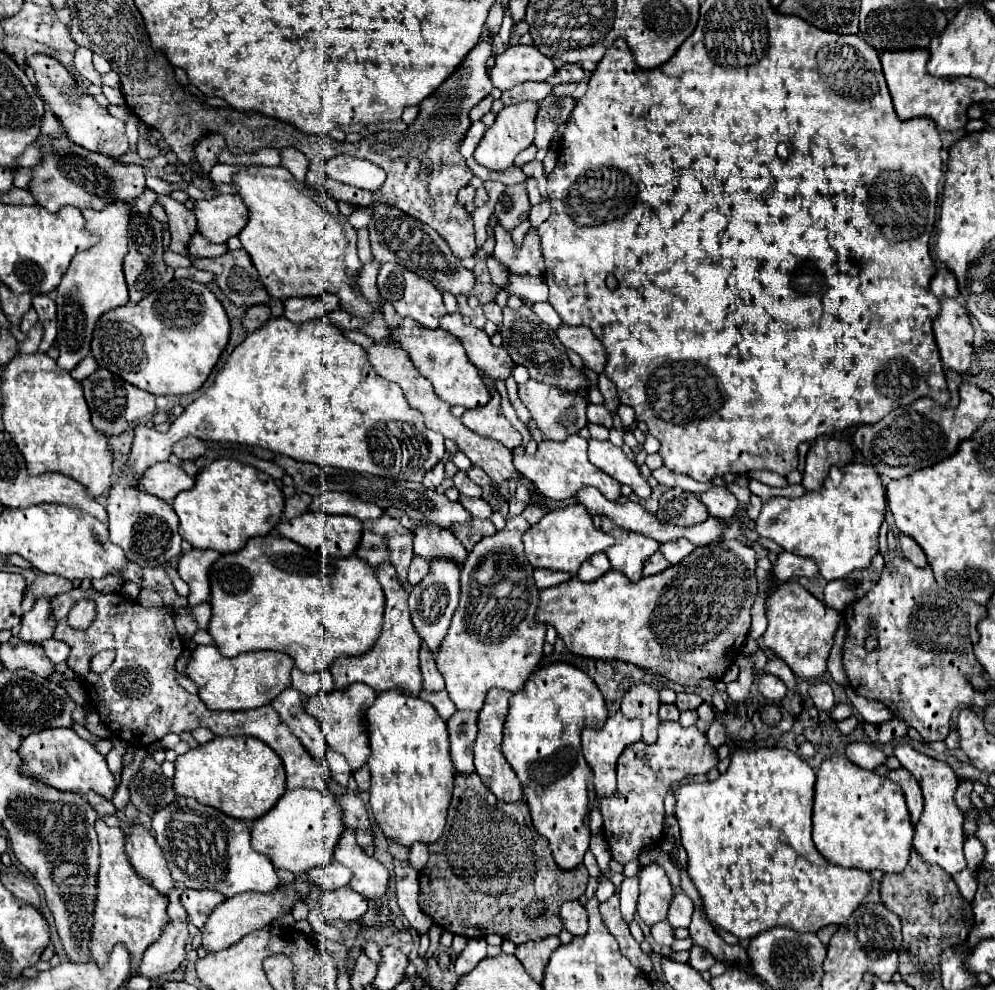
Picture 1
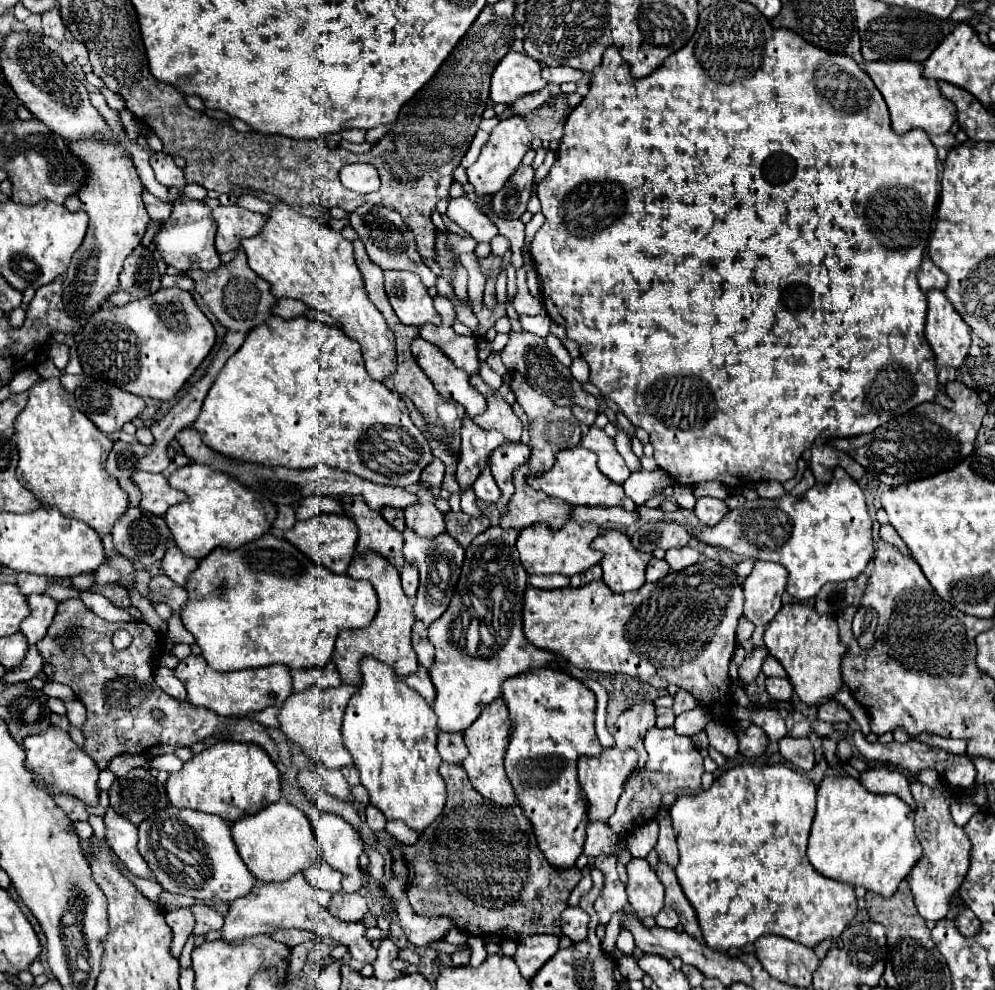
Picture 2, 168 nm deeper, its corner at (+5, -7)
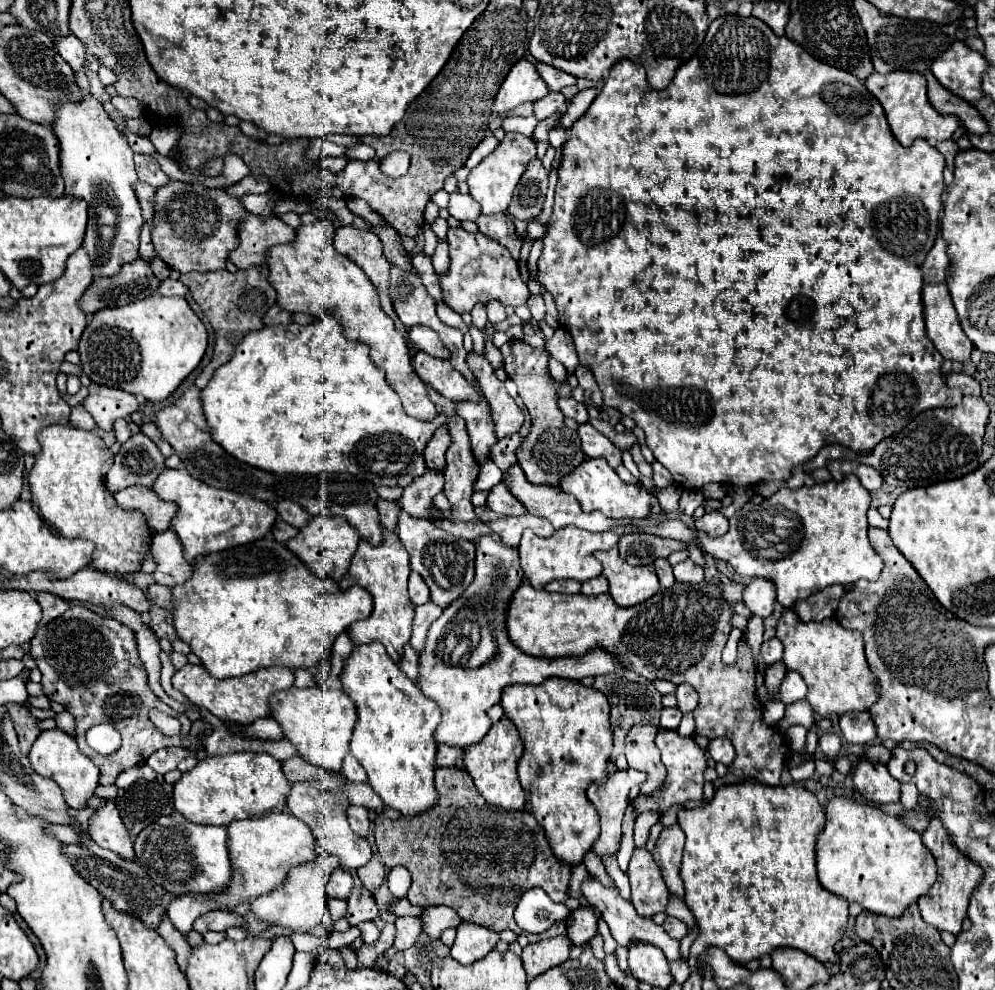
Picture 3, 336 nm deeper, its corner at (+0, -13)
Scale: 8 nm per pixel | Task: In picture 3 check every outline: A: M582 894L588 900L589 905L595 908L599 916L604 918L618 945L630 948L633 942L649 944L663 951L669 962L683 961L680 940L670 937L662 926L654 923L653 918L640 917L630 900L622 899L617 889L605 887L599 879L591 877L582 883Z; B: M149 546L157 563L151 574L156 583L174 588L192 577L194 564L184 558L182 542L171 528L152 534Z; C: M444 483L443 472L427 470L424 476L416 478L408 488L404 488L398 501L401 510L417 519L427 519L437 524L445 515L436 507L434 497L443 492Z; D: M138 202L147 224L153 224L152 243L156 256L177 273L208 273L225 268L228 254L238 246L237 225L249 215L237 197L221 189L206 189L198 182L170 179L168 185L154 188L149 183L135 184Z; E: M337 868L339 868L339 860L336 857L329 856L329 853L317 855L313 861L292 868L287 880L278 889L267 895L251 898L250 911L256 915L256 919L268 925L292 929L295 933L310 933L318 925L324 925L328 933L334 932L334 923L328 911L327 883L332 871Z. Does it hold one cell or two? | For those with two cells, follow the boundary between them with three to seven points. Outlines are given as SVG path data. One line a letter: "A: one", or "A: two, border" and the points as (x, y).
A: one
B: one
C: one
D: two, border (157, 188), (154, 195), (153, 223)
E: one

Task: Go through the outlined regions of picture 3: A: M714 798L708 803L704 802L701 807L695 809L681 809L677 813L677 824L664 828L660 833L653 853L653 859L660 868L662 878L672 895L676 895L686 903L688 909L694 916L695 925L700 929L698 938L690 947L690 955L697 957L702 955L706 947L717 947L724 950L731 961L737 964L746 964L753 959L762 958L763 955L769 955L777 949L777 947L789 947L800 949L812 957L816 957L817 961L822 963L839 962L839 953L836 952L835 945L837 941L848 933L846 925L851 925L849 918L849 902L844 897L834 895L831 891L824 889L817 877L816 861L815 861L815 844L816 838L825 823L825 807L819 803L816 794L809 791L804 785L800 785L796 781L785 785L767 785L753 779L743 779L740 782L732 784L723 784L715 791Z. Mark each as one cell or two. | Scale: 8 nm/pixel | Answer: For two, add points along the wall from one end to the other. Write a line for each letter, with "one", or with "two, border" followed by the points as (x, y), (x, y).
A: two, border (677, 824), (684, 835), (678, 873), (684, 889), (684, 901)

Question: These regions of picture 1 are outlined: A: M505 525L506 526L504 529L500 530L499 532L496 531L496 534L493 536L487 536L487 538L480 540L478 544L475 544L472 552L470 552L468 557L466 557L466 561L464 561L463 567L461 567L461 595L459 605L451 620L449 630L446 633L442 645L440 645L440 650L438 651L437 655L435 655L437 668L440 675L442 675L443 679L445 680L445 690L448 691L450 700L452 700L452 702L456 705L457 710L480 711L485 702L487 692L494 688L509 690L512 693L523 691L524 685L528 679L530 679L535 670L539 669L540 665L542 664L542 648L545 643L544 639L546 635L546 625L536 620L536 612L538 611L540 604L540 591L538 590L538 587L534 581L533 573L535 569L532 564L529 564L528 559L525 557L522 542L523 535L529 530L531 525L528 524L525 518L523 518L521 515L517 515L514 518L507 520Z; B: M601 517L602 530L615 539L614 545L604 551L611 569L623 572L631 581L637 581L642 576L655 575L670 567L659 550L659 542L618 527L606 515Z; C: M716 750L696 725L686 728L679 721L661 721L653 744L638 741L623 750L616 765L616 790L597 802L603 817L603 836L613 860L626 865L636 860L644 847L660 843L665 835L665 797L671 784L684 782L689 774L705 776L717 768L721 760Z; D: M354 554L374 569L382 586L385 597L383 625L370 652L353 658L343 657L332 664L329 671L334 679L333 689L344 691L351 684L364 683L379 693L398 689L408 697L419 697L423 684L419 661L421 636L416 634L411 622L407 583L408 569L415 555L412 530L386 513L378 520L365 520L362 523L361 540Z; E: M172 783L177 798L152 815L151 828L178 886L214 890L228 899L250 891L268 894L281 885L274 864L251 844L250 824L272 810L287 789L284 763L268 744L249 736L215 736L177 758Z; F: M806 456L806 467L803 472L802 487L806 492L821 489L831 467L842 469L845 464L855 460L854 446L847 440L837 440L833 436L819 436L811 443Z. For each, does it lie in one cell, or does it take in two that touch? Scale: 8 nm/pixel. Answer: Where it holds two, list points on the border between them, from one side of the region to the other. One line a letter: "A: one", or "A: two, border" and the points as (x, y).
A: one
B: two, border (658, 548), (643, 562), (643, 575)
C: one
D: two, border (376, 571), (386, 561), (395, 570), (399, 583), (407, 588)
E: two, border (177, 797), (192, 796), (200, 803), (215, 807), (229, 815), (245, 820), (249, 824)
F: one

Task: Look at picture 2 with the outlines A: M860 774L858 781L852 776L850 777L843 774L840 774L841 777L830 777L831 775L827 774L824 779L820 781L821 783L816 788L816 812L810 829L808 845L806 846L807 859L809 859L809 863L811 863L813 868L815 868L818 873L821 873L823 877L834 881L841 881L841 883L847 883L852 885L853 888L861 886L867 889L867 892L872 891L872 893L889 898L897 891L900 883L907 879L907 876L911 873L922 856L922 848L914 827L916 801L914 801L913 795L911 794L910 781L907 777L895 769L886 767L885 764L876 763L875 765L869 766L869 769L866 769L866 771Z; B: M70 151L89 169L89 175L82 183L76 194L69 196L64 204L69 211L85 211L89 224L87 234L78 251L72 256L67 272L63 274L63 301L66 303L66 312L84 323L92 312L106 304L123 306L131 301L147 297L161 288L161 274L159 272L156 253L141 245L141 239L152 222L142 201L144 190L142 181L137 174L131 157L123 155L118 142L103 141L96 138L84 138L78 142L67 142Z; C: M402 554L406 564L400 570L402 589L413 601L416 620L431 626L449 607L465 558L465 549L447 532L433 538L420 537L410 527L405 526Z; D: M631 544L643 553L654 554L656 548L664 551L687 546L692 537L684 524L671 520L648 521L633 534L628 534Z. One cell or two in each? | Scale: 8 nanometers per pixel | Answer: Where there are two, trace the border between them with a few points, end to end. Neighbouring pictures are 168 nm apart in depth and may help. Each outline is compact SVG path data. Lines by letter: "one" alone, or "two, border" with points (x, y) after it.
A: two, border (858, 781), (876, 794), (895, 794), (913, 810)
B: two, border (140, 244), (124, 259), (118, 275), (118, 284), (107, 298), (108, 303)
C: two, border (406, 563), (408, 562), (412, 565), (419, 575), (419, 583), (413, 600)
D: one

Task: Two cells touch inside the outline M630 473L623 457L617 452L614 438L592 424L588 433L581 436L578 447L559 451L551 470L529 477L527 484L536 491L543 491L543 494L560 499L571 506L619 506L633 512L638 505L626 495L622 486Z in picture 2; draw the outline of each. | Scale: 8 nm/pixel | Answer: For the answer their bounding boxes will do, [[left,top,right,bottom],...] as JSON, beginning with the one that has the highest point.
[[580,425,631,484],[527,445,638,512]]

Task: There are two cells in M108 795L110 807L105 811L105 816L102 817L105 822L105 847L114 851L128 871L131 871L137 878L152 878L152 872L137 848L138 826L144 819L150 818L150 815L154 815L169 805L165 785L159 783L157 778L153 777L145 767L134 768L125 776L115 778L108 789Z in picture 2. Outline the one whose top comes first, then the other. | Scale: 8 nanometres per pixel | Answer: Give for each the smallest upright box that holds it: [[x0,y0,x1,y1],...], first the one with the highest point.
[[108,767,169,826],[102,806,152,878]]

